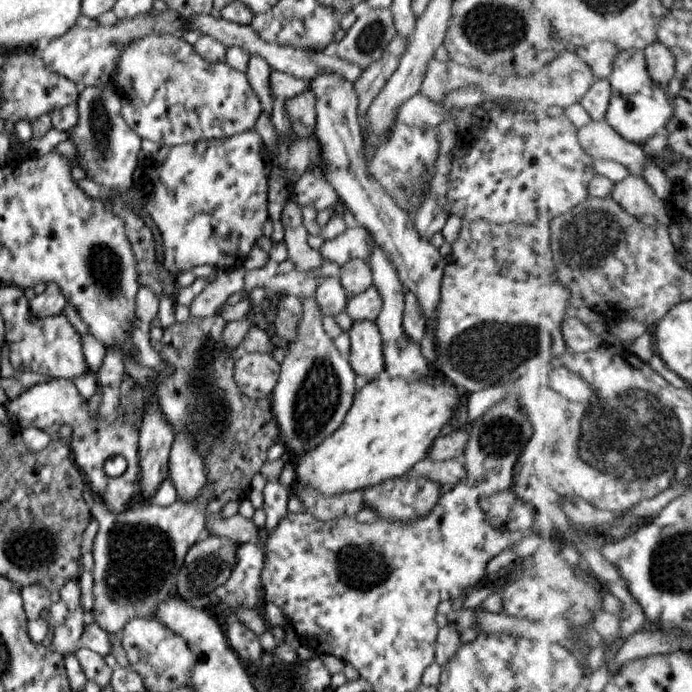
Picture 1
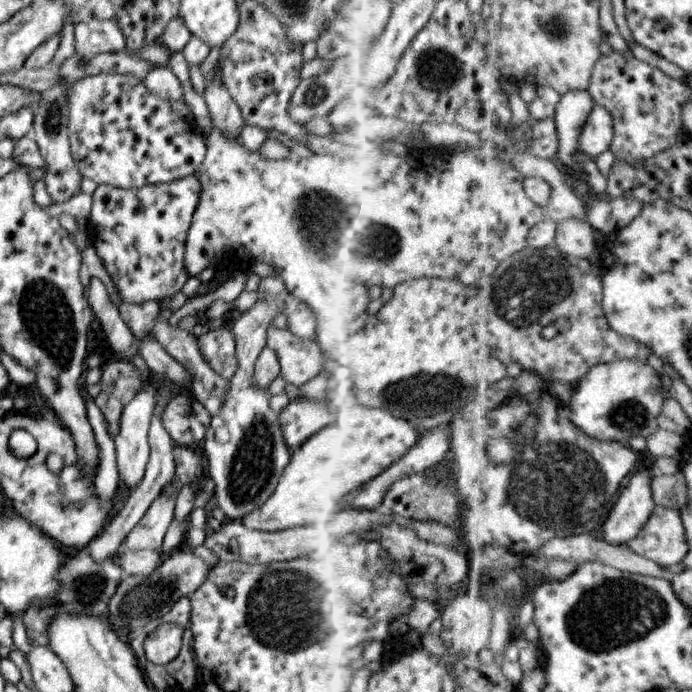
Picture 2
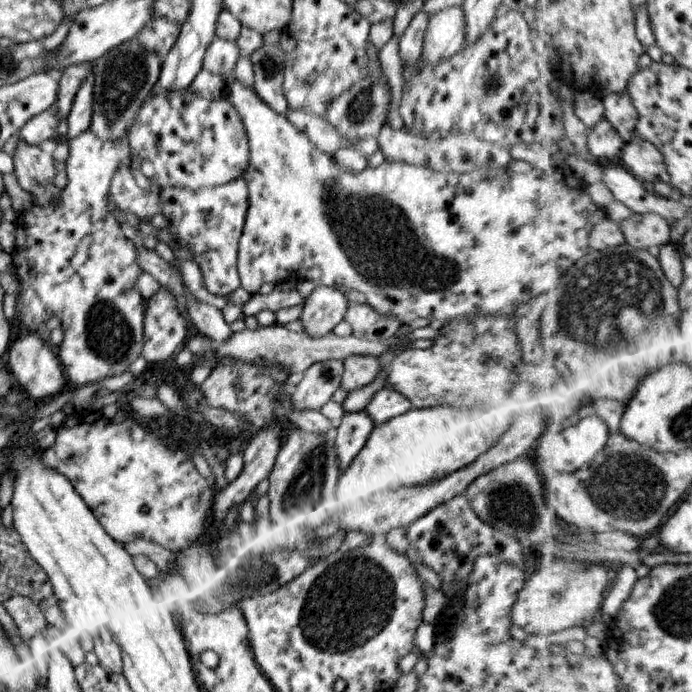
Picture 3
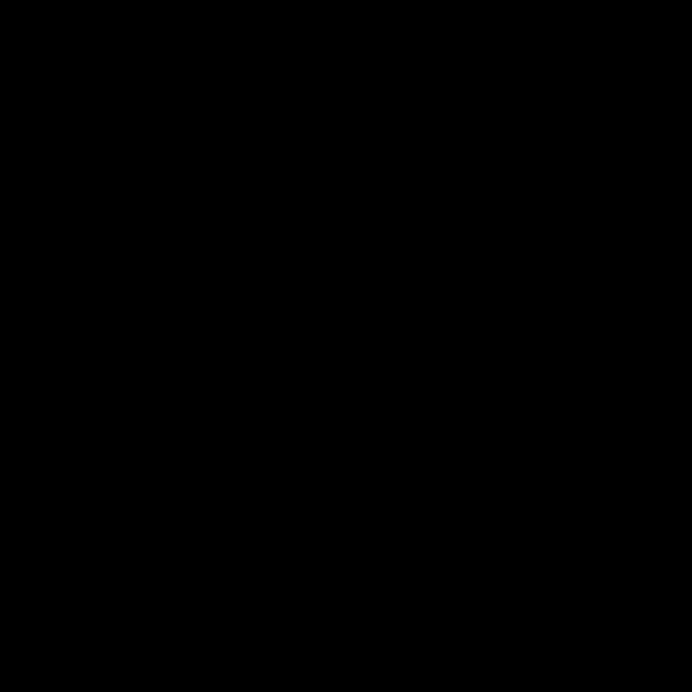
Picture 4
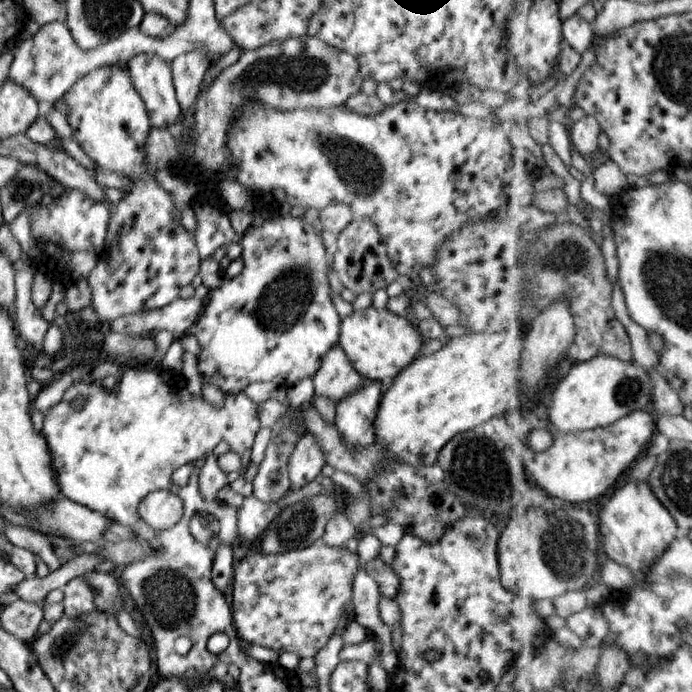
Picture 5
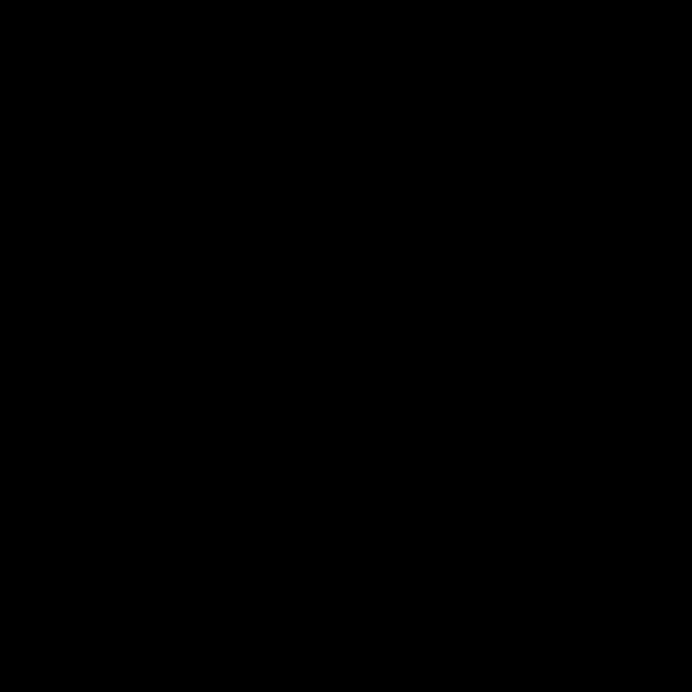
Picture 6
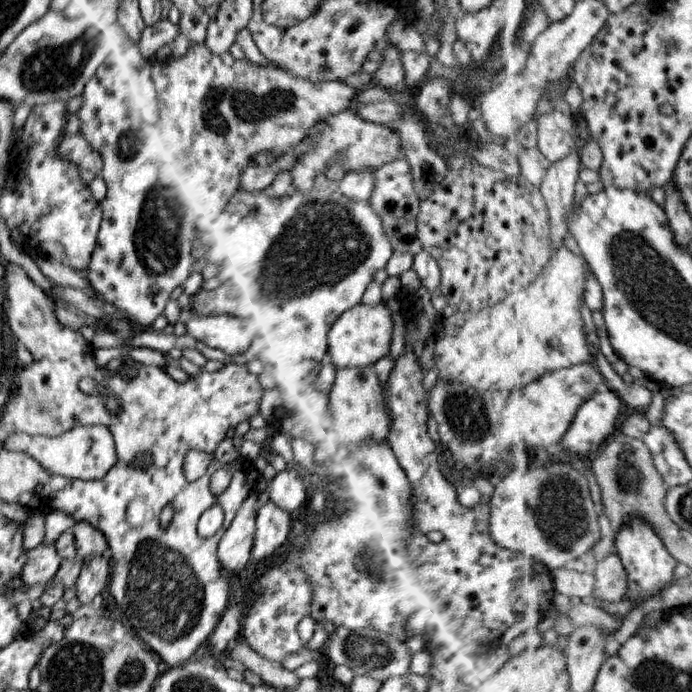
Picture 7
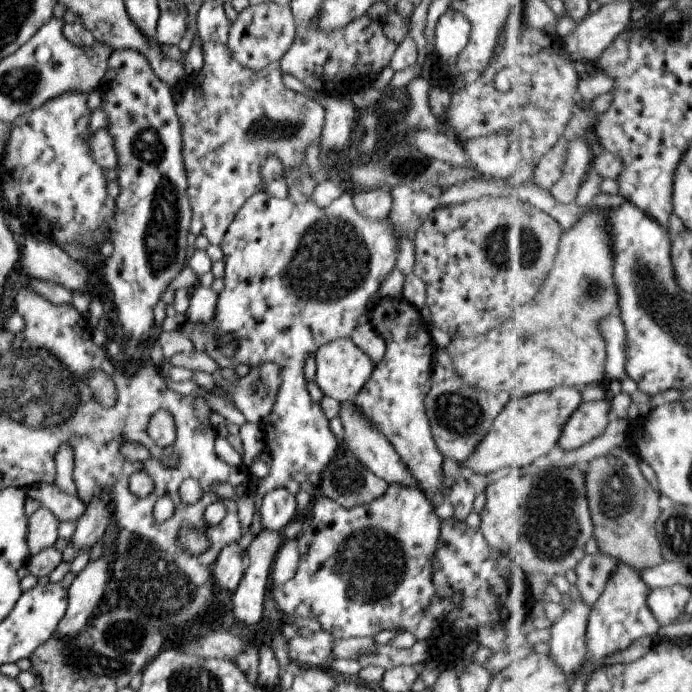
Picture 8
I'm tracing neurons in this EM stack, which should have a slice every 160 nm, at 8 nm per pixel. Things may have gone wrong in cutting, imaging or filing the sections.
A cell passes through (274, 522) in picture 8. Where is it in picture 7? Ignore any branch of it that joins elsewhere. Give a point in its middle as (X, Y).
(287, 489)

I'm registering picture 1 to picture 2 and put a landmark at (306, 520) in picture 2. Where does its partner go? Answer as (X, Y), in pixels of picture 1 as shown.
(372, 467)

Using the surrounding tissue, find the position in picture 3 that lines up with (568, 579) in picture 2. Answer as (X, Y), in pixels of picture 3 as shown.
(646, 572)

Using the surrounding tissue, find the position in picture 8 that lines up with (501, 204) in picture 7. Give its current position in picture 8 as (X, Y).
(501, 227)

